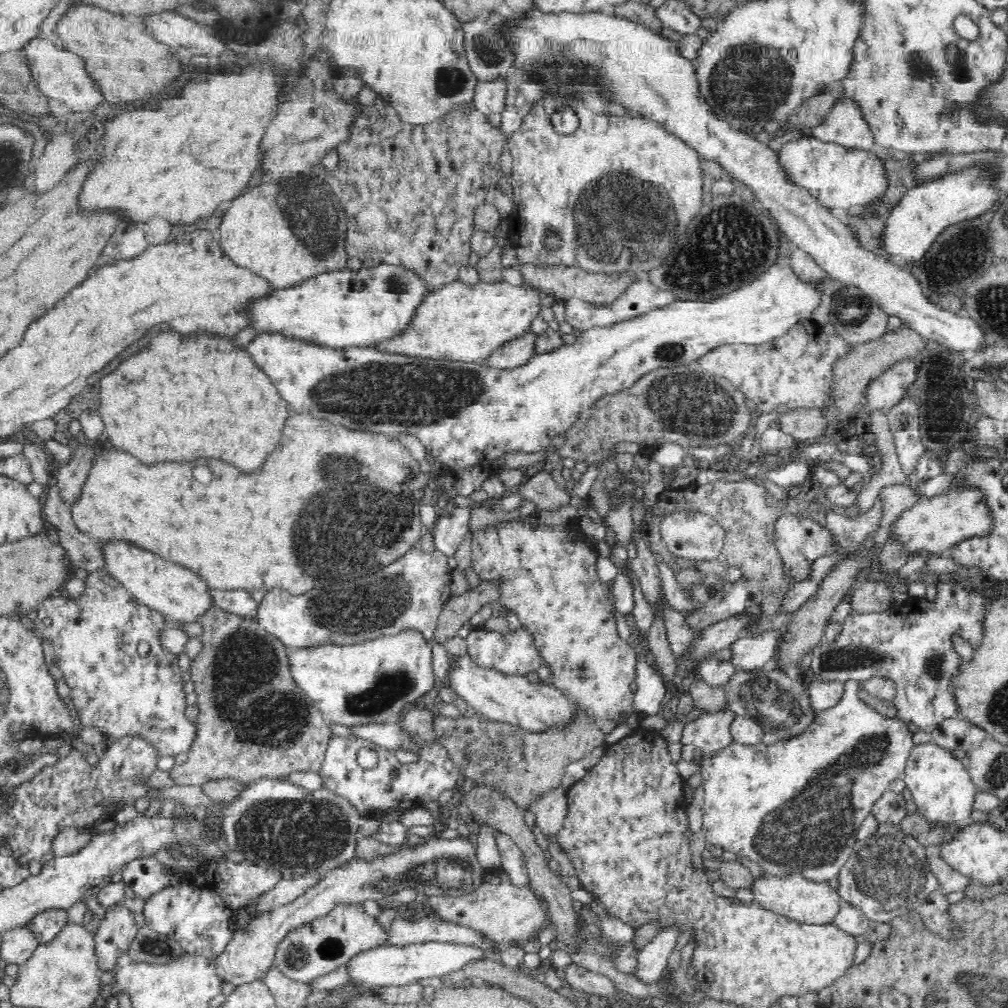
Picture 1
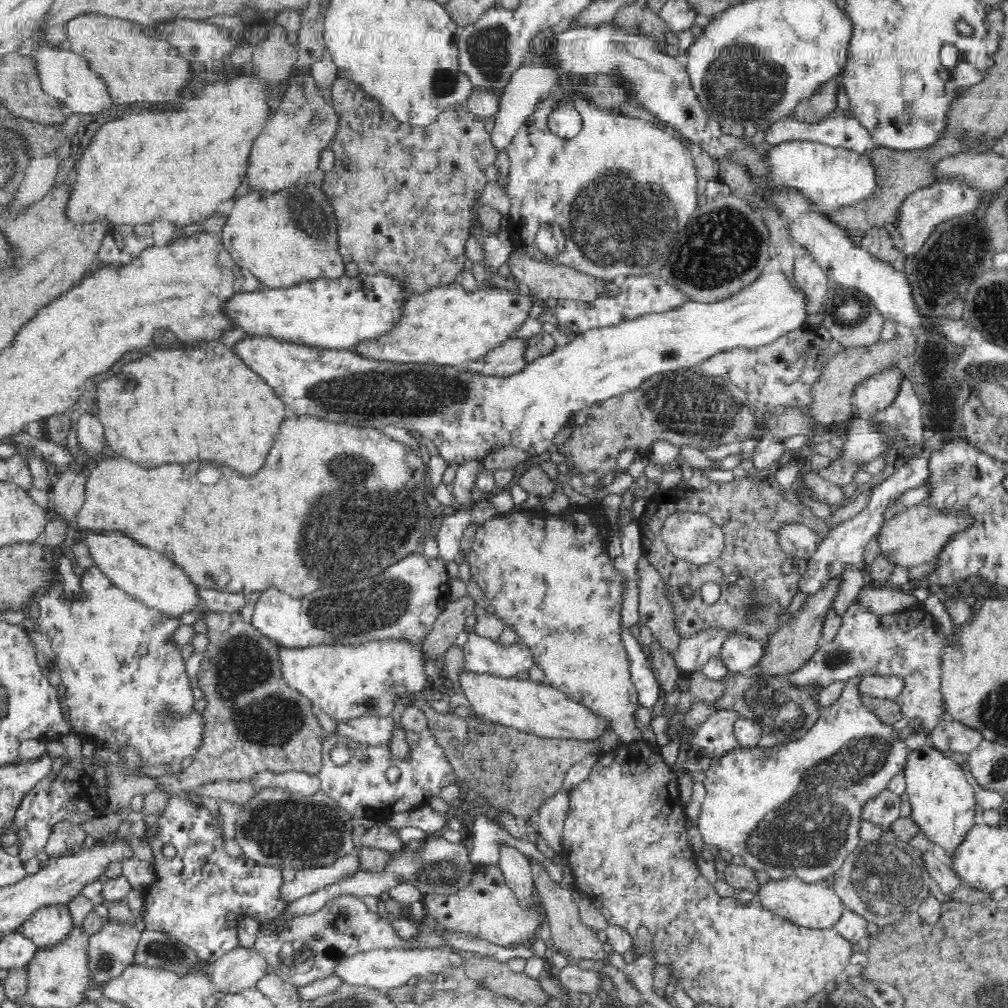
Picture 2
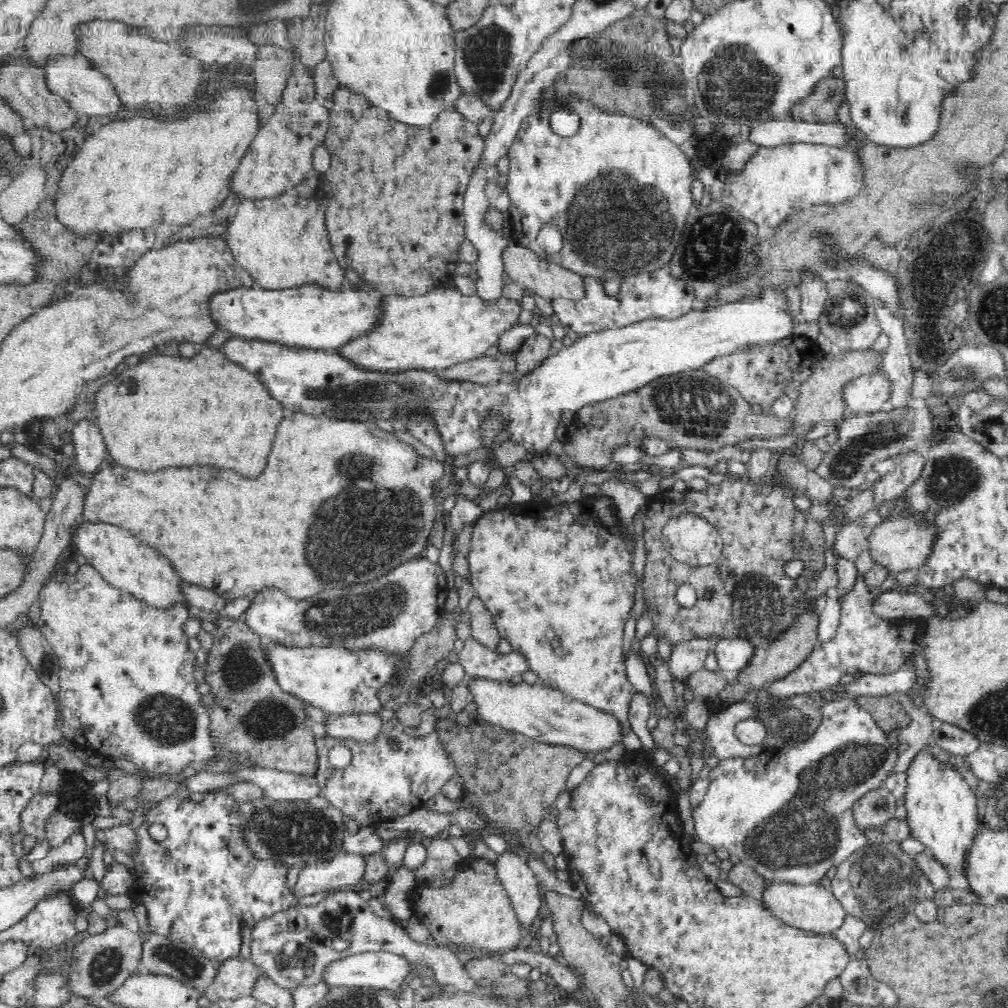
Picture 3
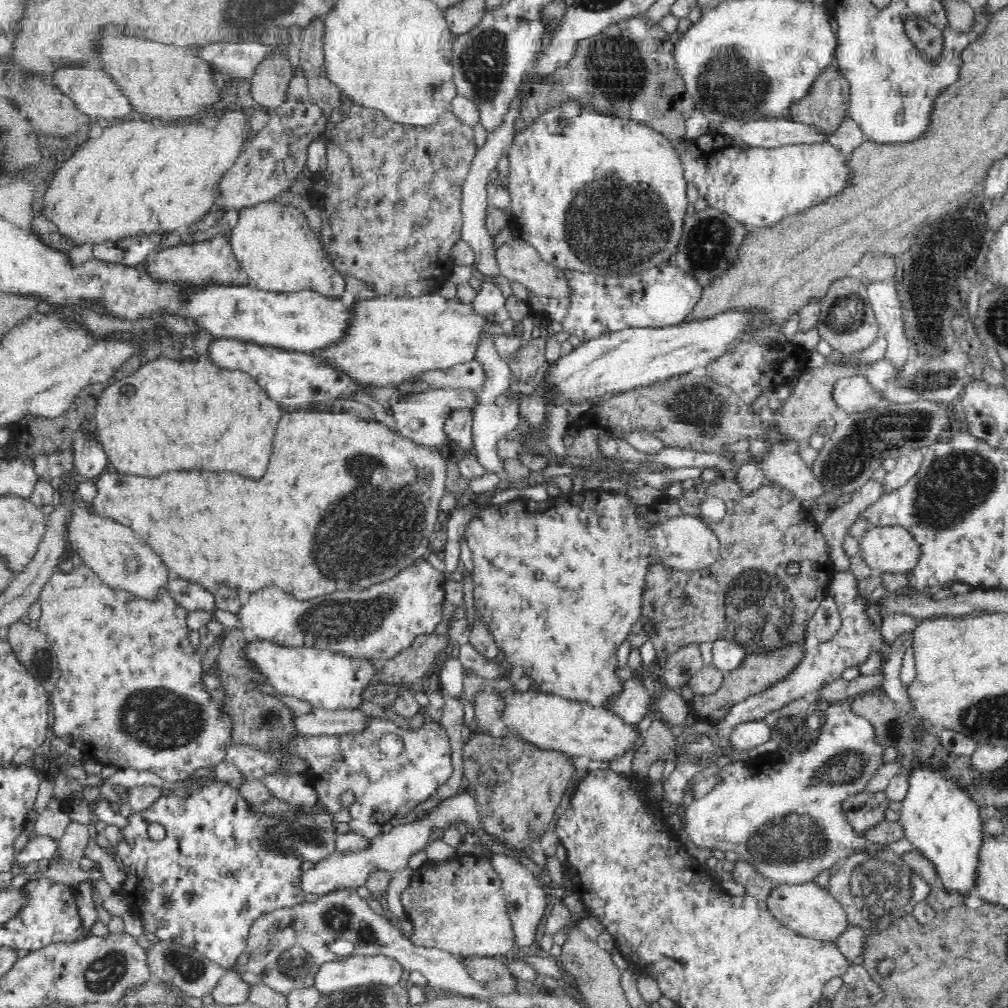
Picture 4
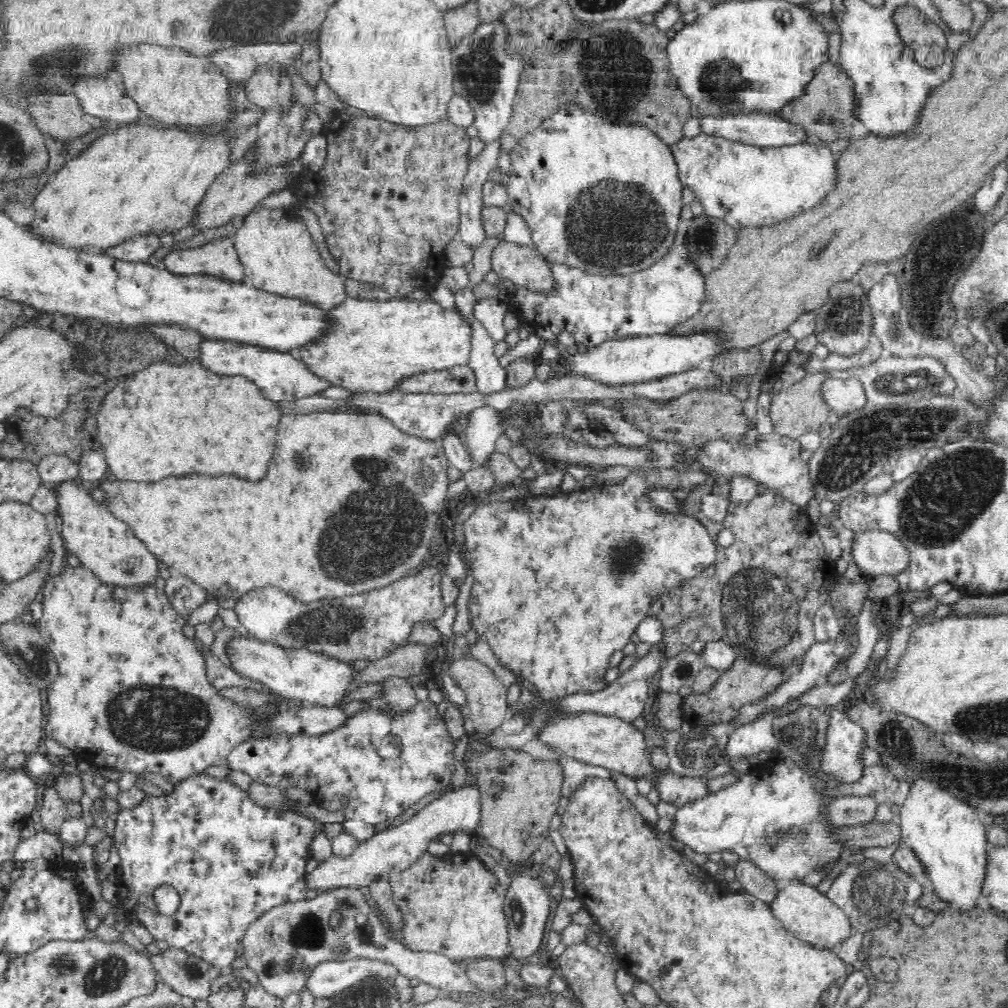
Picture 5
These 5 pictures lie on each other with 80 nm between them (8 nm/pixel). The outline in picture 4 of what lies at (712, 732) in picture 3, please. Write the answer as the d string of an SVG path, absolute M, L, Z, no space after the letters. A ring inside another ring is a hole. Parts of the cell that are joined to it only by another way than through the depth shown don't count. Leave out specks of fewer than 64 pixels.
M833 573L833 578L828 586L826 594L834 597L836 604L839 608L840 617L842 618L842 626L840 630L828 641L818 643L816 648L812 648L806 652L802 662L796 665L796 668L784 679L777 681L776 684L770 686L761 693L749 696L746 700L731 706L728 712L717 723L711 724L713 731L718 737L718 746L720 748L721 761L737 761L747 760L748 758L759 757L770 752L775 752L782 747L780 737L775 735L764 744L751 749L740 749L732 743L732 732L738 724L760 720L766 716L767 712L779 709L780 707L787 706L792 701L796 701L806 696L816 695L818 690L833 683L842 676L842 672L846 668L856 668L860 666L874 654L882 658L882 664L886 664L886 660L890 660L892 654L892 643L884 641L880 626L876 626L874 620L868 618L868 608L872 606L868 595L862 595L861 589L858 588L858 578L850 574L837 574Z

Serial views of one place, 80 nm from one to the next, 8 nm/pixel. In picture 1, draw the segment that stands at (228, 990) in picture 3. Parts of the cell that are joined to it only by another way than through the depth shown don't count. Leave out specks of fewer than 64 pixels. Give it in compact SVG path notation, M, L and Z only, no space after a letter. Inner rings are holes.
M432 835L427 836L420 842L420 846L416 848L402 847L398 852L390 855L376 855L369 859L352 858L347 863L341 864L339 867L325 871L321 879L308 887L300 896L291 900L286 906L278 907L276 910L263 913L258 917L252 917L252 920L242 928L234 917L231 923L231 937L224 947L222 954L218 956L217 962L218 975L223 983L231 983L235 987L240 984L248 984L258 978L262 978L274 967L276 952L278 946L286 940L286 936L296 928L302 928L306 924L312 924L318 918L326 918L330 912L334 911L336 906L340 904L364 904L366 900L382 900L388 899L396 892L402 892L406 888L420 888L425 890L432 896L468 896L470 892L476 892L482 886L482 878L488 874L490 870L482 867L478 861L478 843L473 838L457 837L452 840L432 840Z

